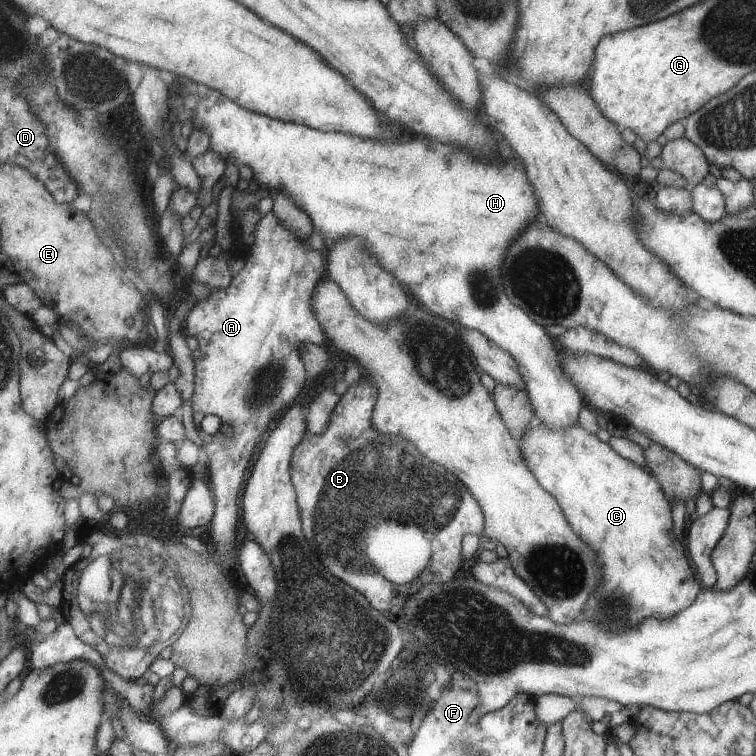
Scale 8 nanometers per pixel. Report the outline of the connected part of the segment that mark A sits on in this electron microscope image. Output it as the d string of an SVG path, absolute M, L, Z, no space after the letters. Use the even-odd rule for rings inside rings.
M275 210L270 211L261 220L256 228L255 236L256 242L254 243L252 255L246 262L246 267L235 277L234 284L225 289L213 289L213 293L209 299L196 304L194 309L189 313L186 327L186 331L189 335L198 338L200 349L204 354L197 360L197 391L193 400L194 420L200 432L200 437L204 440L204 451L211 458L209 466L210 481L213 484L213 489L218 495L217 515L212 526L212 535L214 538L213 546L215 551L221 555L234 554L234 552L238 550L238 528L240 528L240 512L242 512L242 508L240 508L242 488L244 488L244 482L248 480L248 468L252 466L252 460L254 460L256 453L261 450L263 436L271 430L271 427L274 426L277 421L283 418L290 408L292 408L294 400L302 396L302 392L304 392L304 388L306 388L306 384L308 384L308 379L310 379L307 364L303 357L303 347L310 343L314 343L315 345L325 345L325 342L329 339L325 328L318 320L317 312L313 305L313 292L317 290L317 286L328 273L324 252L316 250L316 248L310 244L310 240L301 237L293 228L290 228L278 216L278 213ZM208 414L219 416L223 423L227 423L234 428L233 437L230 440L225 443L218 442L215 435L210 435L208 432L205 432L200 428L202 422L204 422L204 418L206 418Z

